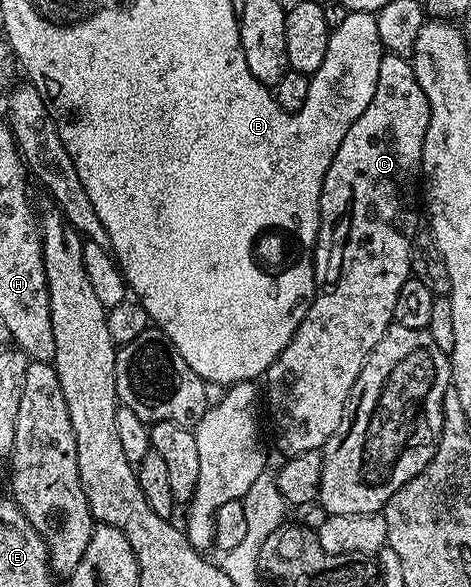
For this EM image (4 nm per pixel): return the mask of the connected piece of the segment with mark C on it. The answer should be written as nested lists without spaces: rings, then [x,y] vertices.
[[[383,53],[380,60],[380,76],[376,76],[376,92],[372,96],[372,104],[368,104],[368,108],[364,108],[364,116],[360,116],[360,120],[356,120],[356,124],[352,124],[352,128],[348,128],[348,136],[344,136],[344,140],[326,173],[326,183],[322,189],[323,195],[327,199],[350,198],[350,207],[343,214],[334,214],[331,218],[329,215],[329,225],[330,222],[334,225],[334,235],[330,238],[330,246],[334,250],[330,250],[326,254],[326,271],[322,274],[323,286],[319,285],[317,287],[312,304],[308,308],[300,328],[296,328],[296,332],[292,336],[292,340],[288,340],[284,352],[280,352],[280,356],[266,369],[264,375],[264,383],[266,382],[264,398],[265,401],[266,398],[270,401],[270,414],[274,417],[275,422],[274,438],[278,441],[278,450],[282,453],[282,456],[293,456],[304,452],[312,452],[313,450],[321,451],[325,447],[327,440],[338,431],[342,419],[346,416],[346,404],[350,400],[350,393],[368,360],[368,356],[372,352],[372,348],[376,348],[376,344],[380,344],[384,332],[388,332],[388,328],[394,322],[396,296],[400,296],[400,288],[404,288],[404,284],[412,277],[410,253],[412,252],[414,235],[419,233],[420,230],[420,226],[418,226],[420,171],[422,168],[424,136],[428,132],[429,119],[428,96],[424,96],[424,88],[420,88],[420,84],[416,80],[416,72],[411,59],[400,54]]]

